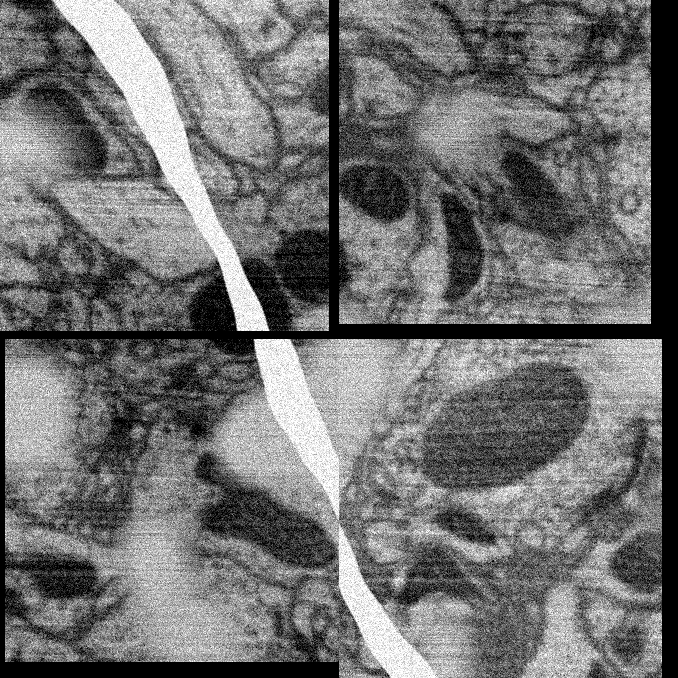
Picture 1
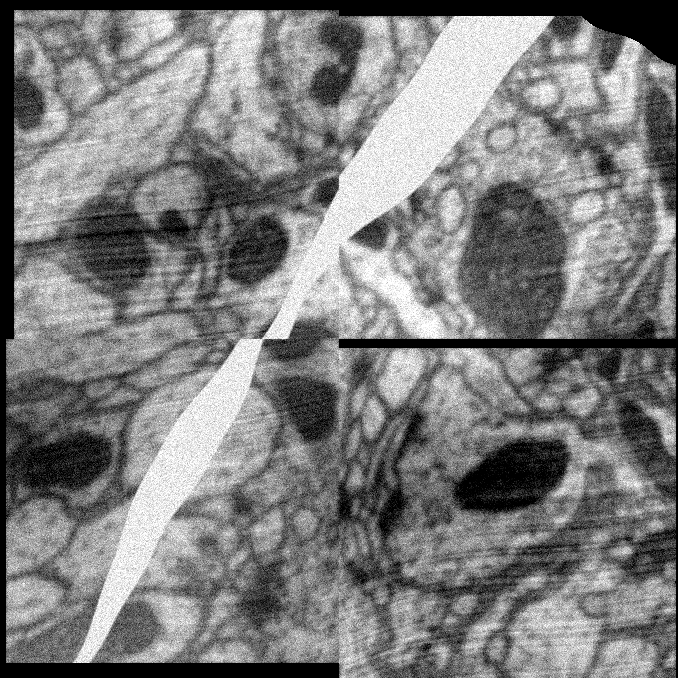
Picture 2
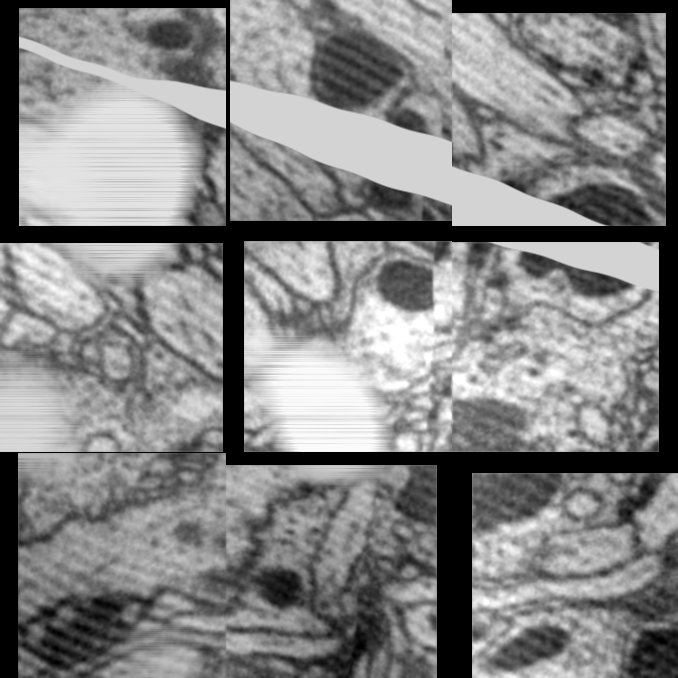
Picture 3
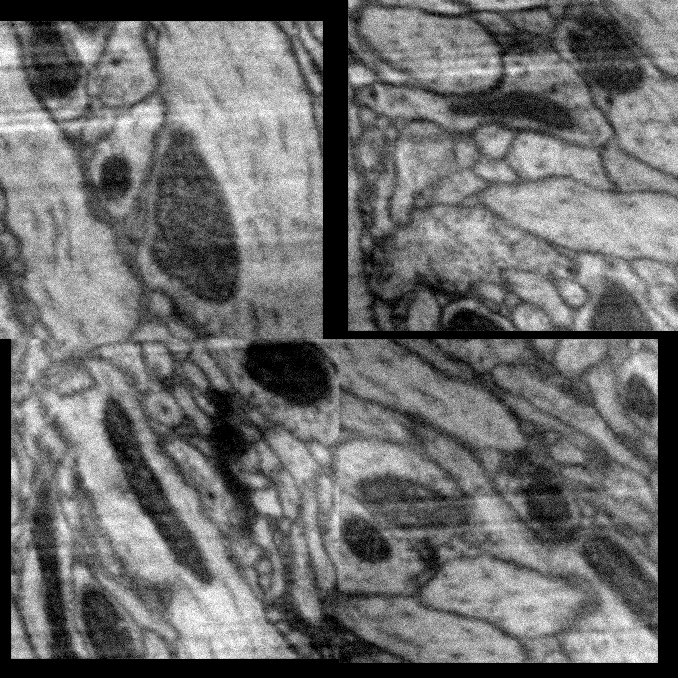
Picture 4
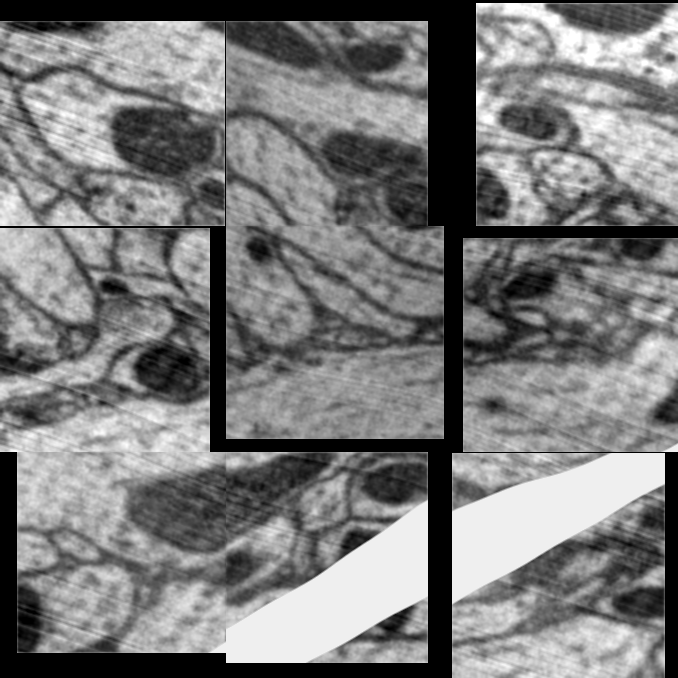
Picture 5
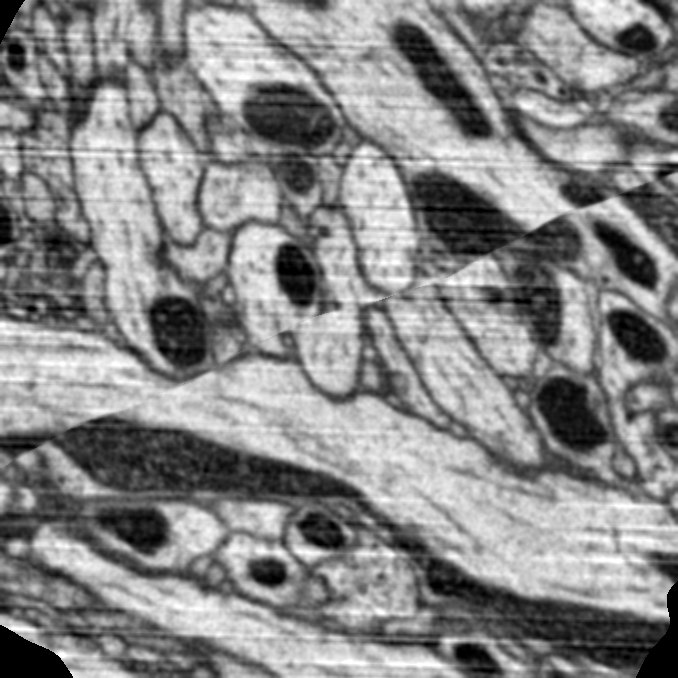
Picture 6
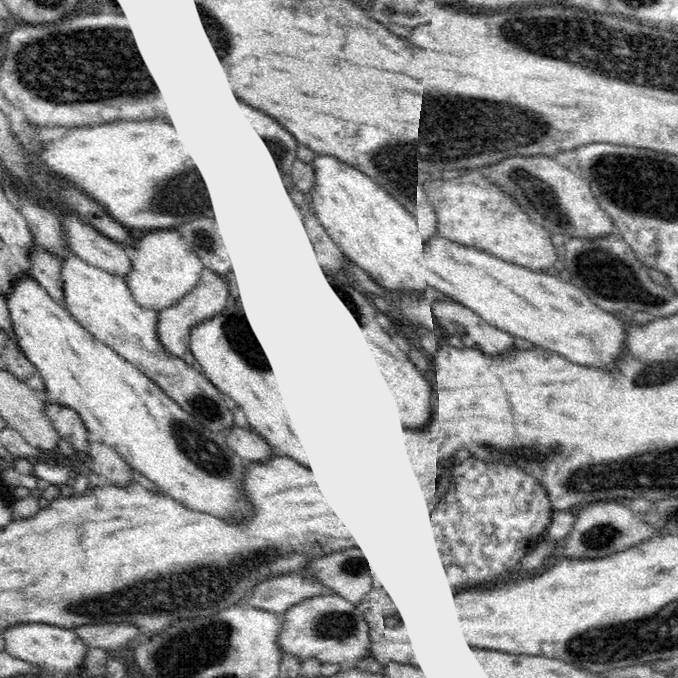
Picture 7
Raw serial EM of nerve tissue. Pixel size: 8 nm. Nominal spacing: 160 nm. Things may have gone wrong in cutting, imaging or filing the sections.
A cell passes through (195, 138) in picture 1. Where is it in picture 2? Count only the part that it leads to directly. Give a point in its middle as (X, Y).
(178, 362)

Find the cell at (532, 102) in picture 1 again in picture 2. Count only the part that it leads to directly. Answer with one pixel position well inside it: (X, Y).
(241, 114)

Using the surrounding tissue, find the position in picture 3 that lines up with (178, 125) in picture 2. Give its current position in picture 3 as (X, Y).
(471, 83)

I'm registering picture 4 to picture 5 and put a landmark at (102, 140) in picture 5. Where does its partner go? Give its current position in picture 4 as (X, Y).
(619, 92)

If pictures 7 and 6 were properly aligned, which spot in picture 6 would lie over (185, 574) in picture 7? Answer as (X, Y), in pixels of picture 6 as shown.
(138, 440)

